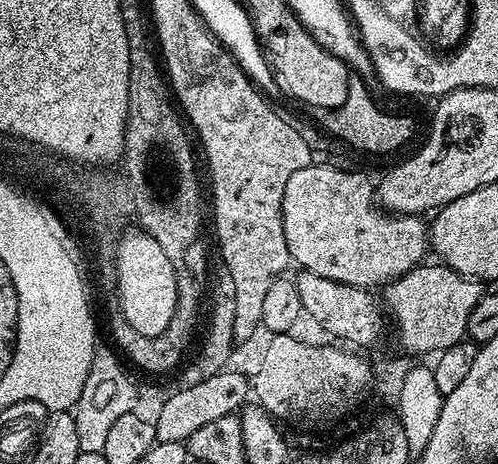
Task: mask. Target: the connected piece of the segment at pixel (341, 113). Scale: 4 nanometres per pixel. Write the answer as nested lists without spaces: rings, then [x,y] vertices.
[[[351,74],[348,78],[348,98],[344,98],[344,102],[335,108],[315,108],[312,116],[320,127],[327,128],[336,139],[362,152],[394,152],[413,138],[414,124],[406,116],[389,116],[378,103],[364,82]]]

